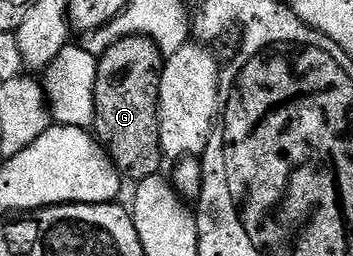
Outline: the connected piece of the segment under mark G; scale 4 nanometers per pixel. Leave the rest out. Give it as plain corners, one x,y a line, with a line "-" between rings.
123,37
118,43
114,43
104,53
99,54
99,61
97,63
97,83
94,87
94,103
96,104
96,115
94,124
94,133
102,142
105,149
107,149
112,161
115,163
117,169
125,178
128,177
132,183
139,183
145,181
147,177
155,177
161,172
160,164
166,161
162,147
160,146
160,128
158,127
158,95
160,94
160,73
164,69
164,62
166,60
160,48
156,46
149,37

